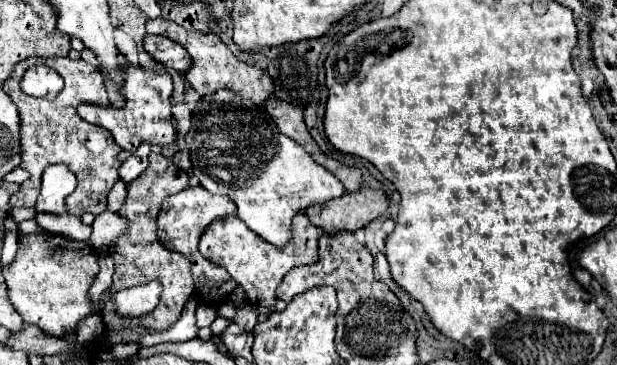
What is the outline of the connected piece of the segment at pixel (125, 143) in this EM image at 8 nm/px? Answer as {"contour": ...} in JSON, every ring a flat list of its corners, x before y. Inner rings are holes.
{"contour":[[128,65,124,69,124,95,126,95,126,105,124,109,116,109,116,107,108,107,108,109,100,109,100,107,92,107,92,105,80,105,80,117,88,123,96,123,104,129,108,129,114,137,114,141,120,145,120,149,124,151,136,151,140,143,150,143,150,145,172,145,174,137,176,137,176,129,172,125,172,111,170,111,170,97,174,91,172,85,172,77,168,73,164,75,156,75,152,71,144,71,140,67,132,67]]}

